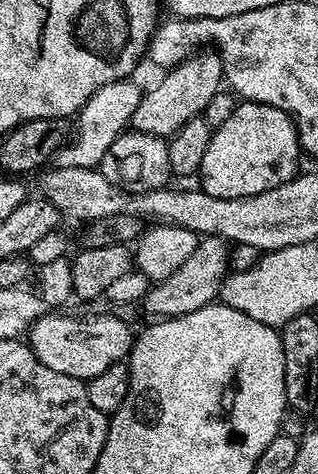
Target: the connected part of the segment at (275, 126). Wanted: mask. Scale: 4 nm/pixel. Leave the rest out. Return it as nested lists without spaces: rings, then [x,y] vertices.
[[[241,102],[231,118],[213,130],[207,154],[203,154],[199,188],[215,198],[247,198],[251,194],[263,194],[263,190],[275,190],[275,186],[283,186],[283,182],[298,175],[297,159],[302,156],[293,117],[275,106]]]

